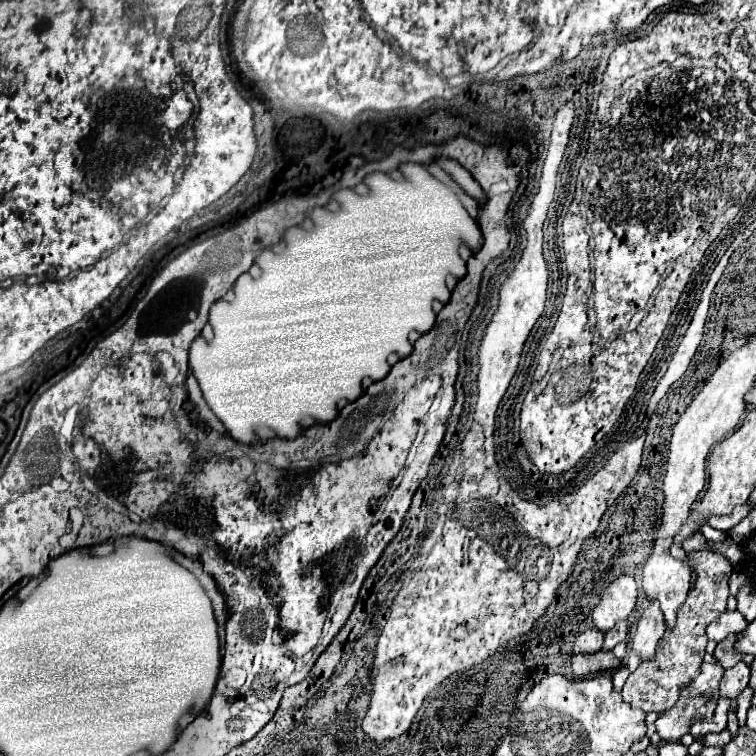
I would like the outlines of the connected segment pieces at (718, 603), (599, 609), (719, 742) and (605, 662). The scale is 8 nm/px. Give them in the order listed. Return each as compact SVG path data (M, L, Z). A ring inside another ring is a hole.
M710 550L688 552L686 566L696 572L692 590L686 602L678 608L678 620L672 630L666 630L656 646L656 654L642 662L626 680L622 688L622 698L634 708L644 712L664 712L672 708L680 696L680 690L700 672L702 656L706 652L706 626L726 610L728 598L728 578L732 574L732 564L726 556L718 556Z
M628 574L618 576L604 590L598 606L592 612L594 626L602 632L608 632L616 624L616 620L630 616L630 612L636 606L636 598L638 598L638 588L634 578Z
M724 728L720 734L706 734L704 738L698 738L698 740L704 746L726 746L732 740L732 736L730 736L730 730Z
M594 652L594 654L578 654L572 656L572 672L576 678L584 678L590 674L616 670L620 666L620 660L612 652Z

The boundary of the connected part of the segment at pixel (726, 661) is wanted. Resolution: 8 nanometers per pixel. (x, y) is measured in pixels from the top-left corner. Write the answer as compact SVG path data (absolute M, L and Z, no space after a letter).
M728 636L728 638L724 638L722 642L718 642L718 646L716 646L716 650L714 650L714 658L716 658L716 662L724 668L724 670L728 670L728 668L732 668L736 662L740 662L740 658L738 658L738 650L736 650L736 636Z

